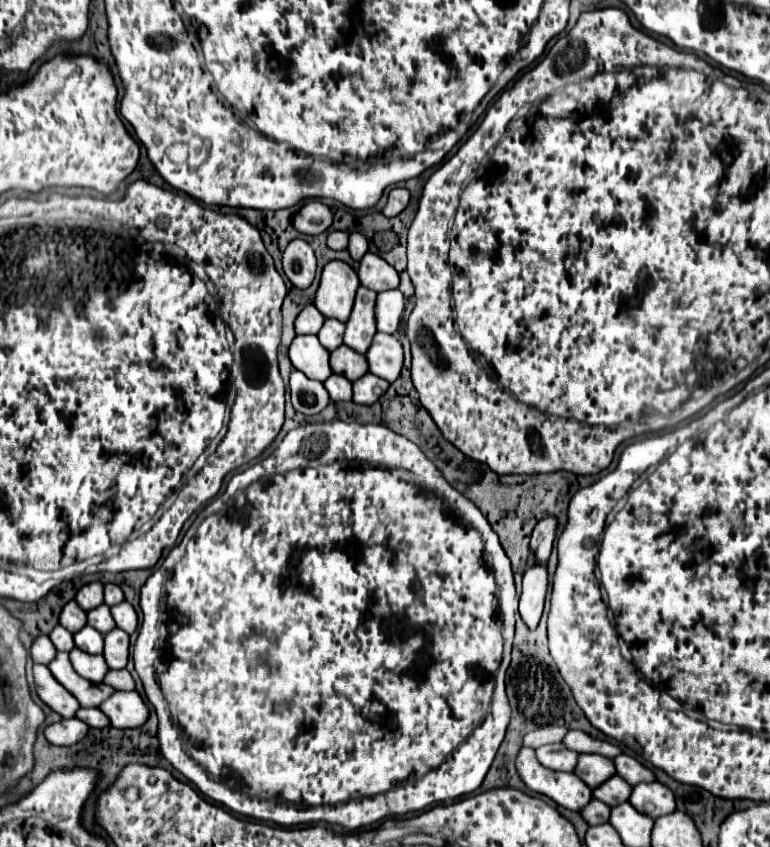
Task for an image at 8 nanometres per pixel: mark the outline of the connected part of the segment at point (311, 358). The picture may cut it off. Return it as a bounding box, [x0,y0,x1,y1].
[289,336,329,382]

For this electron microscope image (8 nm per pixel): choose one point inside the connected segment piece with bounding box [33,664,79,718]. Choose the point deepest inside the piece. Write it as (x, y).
(48, 689)

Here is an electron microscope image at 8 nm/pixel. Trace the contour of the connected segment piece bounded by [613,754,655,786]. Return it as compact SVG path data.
M619 754L615 760L615 770L621 778L625 778L631 786L635 786L637 782L653 782L655 776L649 768L645 768L641 762L637 762L635 758L627 756L627 754Z

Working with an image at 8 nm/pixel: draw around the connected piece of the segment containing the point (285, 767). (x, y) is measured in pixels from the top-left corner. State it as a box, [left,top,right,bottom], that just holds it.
[133,420,517,830]

